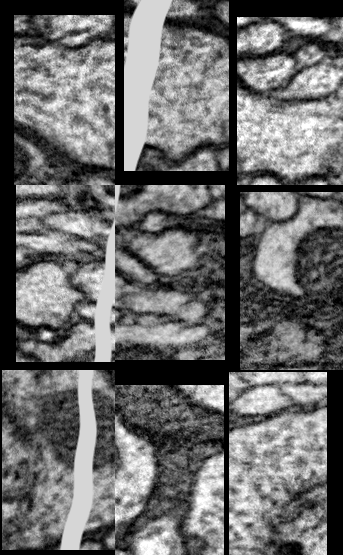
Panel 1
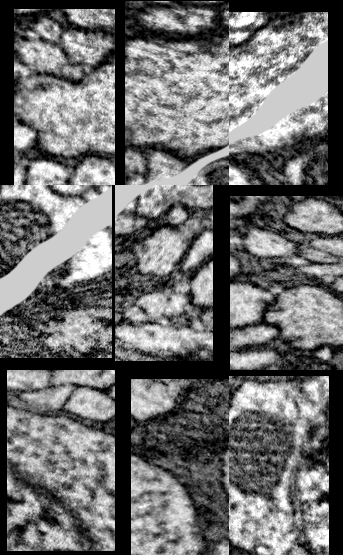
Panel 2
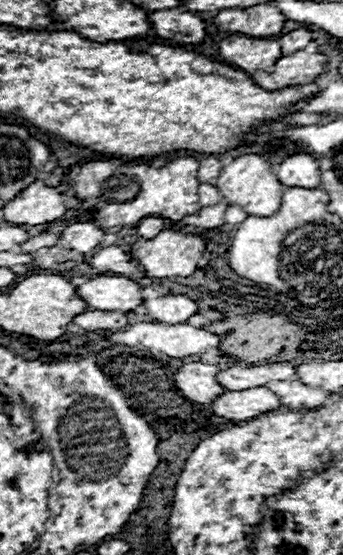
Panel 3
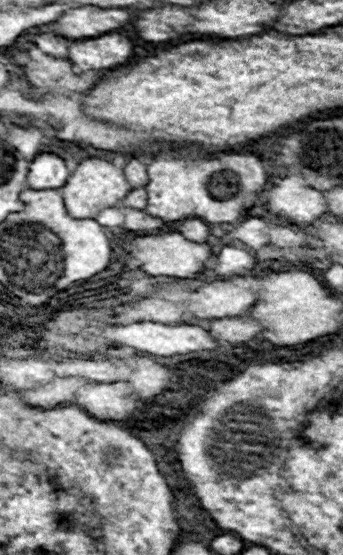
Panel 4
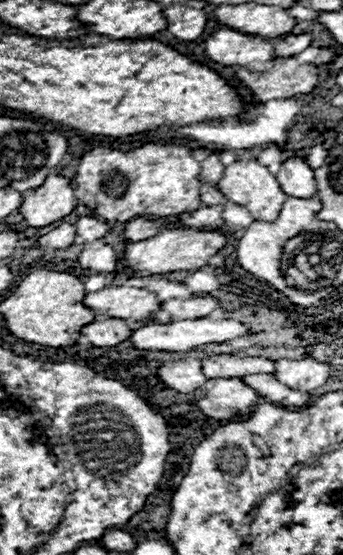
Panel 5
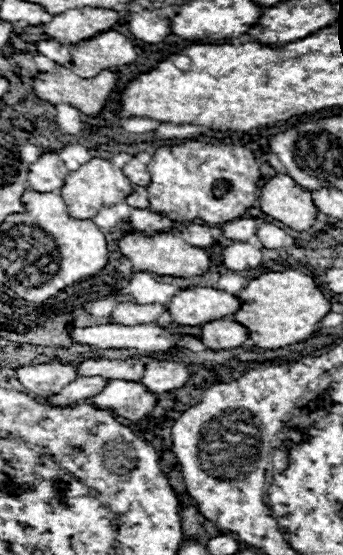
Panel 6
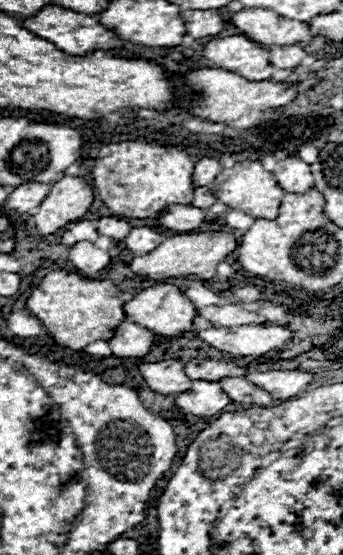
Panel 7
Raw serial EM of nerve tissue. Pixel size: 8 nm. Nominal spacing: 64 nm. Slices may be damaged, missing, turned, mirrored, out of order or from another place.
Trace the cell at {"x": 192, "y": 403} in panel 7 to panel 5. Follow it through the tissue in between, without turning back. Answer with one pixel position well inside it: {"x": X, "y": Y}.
{"x": 225, "y": 398}

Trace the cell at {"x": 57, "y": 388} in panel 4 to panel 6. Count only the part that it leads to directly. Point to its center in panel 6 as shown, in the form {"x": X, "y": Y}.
{"x": 83, "y": 389}

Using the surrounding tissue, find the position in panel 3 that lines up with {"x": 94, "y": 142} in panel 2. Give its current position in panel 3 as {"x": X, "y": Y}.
{"x": 250, "y": 142}

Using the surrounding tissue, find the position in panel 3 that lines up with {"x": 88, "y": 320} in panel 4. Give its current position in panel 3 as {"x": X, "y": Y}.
{"x": 251, "y": 327}

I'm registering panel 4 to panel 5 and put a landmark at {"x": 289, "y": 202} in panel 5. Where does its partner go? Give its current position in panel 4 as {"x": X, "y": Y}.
{"x": 55, "y": 196}

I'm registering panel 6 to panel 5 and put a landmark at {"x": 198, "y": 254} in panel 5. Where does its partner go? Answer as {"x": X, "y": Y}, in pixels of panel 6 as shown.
{"x": 146, "y": 259}

